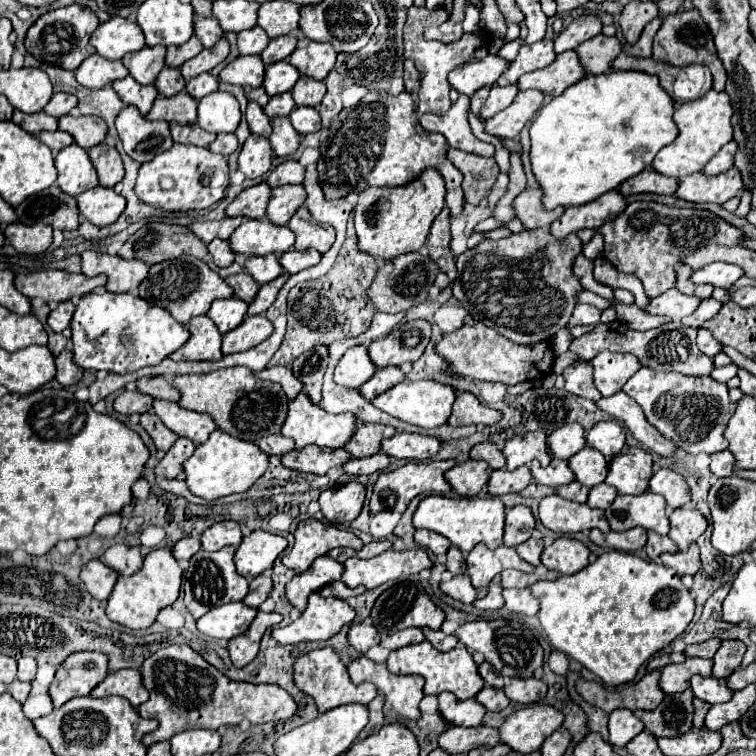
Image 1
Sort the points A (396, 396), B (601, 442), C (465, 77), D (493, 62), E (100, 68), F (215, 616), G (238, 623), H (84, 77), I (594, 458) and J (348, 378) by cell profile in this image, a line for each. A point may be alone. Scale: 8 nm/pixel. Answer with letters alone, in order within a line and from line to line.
A
B
C D
E H
F G
I
J

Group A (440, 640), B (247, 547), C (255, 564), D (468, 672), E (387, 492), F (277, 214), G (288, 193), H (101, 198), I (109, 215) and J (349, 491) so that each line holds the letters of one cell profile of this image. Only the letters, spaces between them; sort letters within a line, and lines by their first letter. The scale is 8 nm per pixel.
A
B C
D
E
F G
H I
J

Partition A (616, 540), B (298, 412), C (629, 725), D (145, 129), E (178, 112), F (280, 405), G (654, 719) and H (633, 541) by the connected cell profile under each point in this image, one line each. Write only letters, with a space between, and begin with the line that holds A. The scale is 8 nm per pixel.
A H
B
C
D
E
F
G

